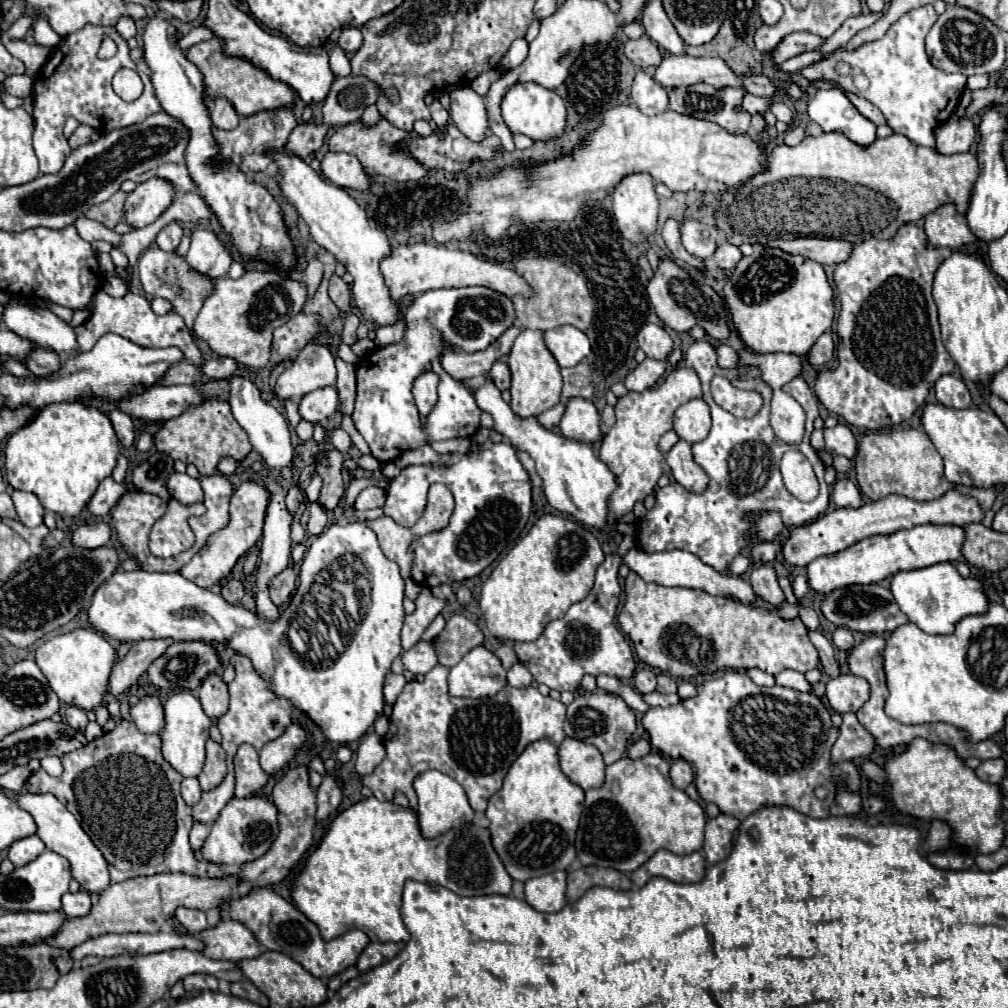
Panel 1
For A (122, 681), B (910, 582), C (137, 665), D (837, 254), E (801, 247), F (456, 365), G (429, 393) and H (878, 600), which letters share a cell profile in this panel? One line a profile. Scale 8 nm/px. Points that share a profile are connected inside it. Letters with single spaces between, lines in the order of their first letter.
A C
B
D E
F
G
H

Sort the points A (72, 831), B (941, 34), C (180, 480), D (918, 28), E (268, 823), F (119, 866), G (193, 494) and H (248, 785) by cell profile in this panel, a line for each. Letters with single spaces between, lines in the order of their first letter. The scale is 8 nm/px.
A
B
C G
D
E
F
H

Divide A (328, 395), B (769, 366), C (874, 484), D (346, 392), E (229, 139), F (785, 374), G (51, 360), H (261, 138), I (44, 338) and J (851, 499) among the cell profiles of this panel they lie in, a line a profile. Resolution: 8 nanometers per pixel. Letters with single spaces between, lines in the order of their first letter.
A
B F
C
D
E H
G
I
J

